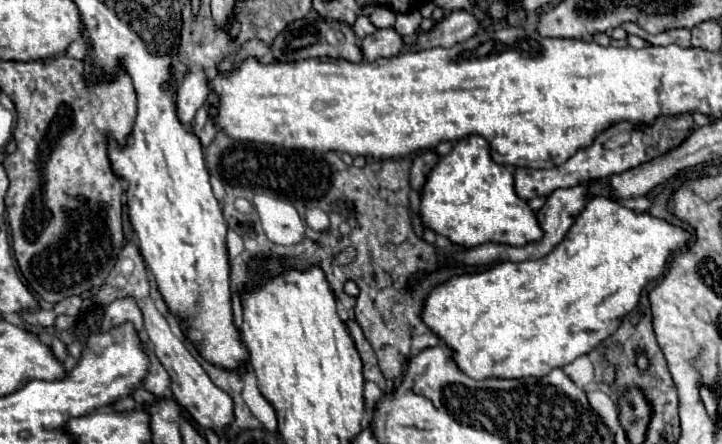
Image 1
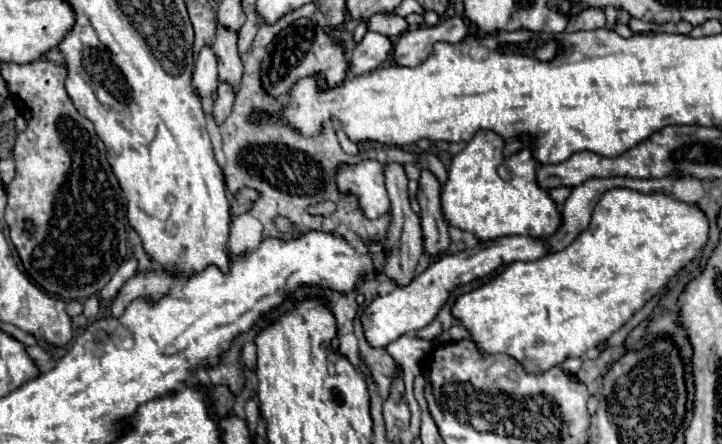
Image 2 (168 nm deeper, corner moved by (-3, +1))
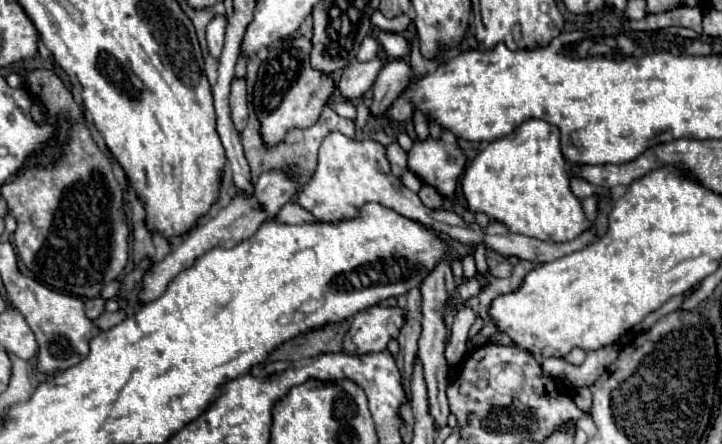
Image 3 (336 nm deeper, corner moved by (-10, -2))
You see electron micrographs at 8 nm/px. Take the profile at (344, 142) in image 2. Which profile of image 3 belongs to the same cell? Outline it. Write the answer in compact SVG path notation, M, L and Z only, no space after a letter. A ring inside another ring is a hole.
M340 101L338 103L330 104L332 109L338 115L347 115L349 119L355 120L357 116L356 107L350 101Z

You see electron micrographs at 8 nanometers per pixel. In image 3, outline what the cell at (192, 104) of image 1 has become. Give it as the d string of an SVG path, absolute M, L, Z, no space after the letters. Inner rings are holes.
M216 15L208 29L206 29L206 35L208 35L208 51L210 51L210 57L218 59L220 53L222 53L222 45L224 45L224 31L226 31L226 19Z

